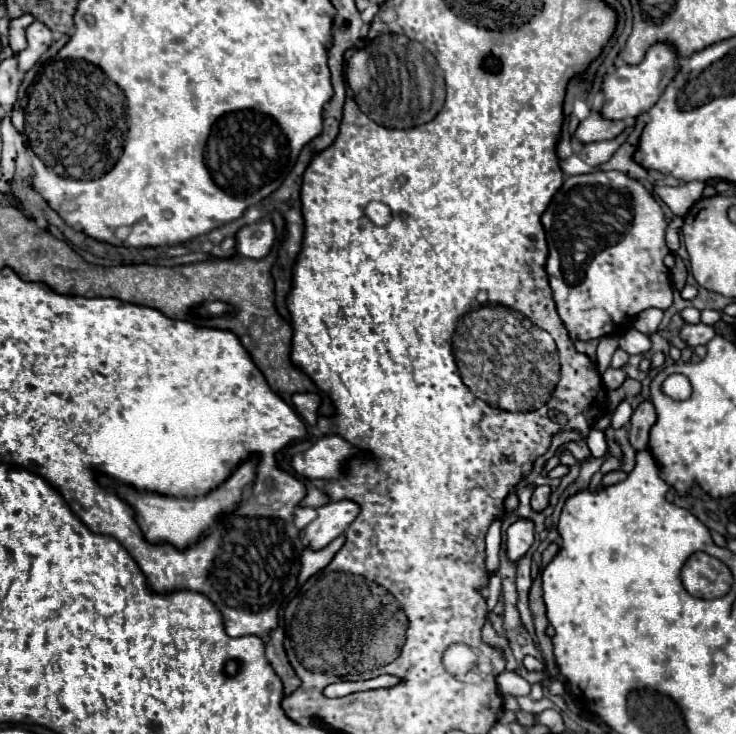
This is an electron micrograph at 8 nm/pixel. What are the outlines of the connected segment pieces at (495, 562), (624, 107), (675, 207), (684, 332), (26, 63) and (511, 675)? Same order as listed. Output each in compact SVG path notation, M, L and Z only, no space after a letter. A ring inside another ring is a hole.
M495 520L487 532L487 576L491 578L499 570L499 548L501 548L501 520Z
M655 44L647 50L645 60L635 66L619 66L603 76L601 92L605 96L605 104L601 106L599 114L607 120L625 120L635 118L637 114L649 112L655 100L663 94L663 88L673 80L675 70L679 66L677 54L667 44Z
M687 182L677 188L653 186L653 194L657 194L663 202L667 202L667 206L671 208L671 212L675 216L685 216L685 212L691 208L691 204L701 198L703 188L705 188L703 182Z
M685 324L679 330L679 338L691 348L695 348L699 344L707 344L713 336L715 336L715 330L705 324Z
M33 22L27 28L27 48L23 52L17 54L19 60L19 70L27 72L29 68L33 68L33 64L49 50L49 46L53 44L53 34L51 30L43 24L43 22Z
M503 672L497 676L497 688L501 694L511 696L527 696L531 692L531 686L527 680L523 680L517 672Z

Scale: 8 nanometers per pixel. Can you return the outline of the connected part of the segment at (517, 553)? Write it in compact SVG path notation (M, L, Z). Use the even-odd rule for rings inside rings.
M517 520L507 530L507 558L517 564L533 544L533 522Z

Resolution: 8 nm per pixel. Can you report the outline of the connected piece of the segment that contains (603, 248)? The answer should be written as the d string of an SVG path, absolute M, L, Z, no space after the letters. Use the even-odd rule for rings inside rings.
M603 170L569 176L543 212L541 224L549 246L545 272L549 276L557 314L573 340L587 342L593 338L617 334L621 324L631 324L643 310L667 310L673 304L669 268L663 264L663 258L669 252L665 244L667 220L651 190L637 180L625 176L623 172Z

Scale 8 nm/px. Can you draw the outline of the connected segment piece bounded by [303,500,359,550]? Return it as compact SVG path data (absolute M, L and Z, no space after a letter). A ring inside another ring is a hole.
M351 500L331 502L317 508L317 518L303 530L307 546L311 550L325 548L331 540L335 540L347 530L347 526L355 520L357 514L359 506Z

